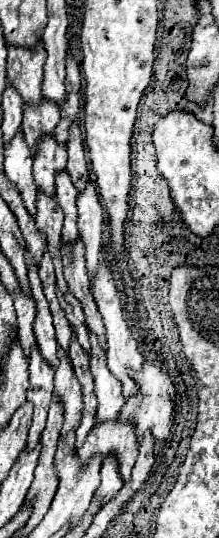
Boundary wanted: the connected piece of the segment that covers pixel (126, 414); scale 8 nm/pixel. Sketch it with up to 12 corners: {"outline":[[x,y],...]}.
{"outline":[[145,363],[133,373],[141,395],[125,403],[121,421],[137,443],[151,431],[163,443],[173,429],[173,383]]}

